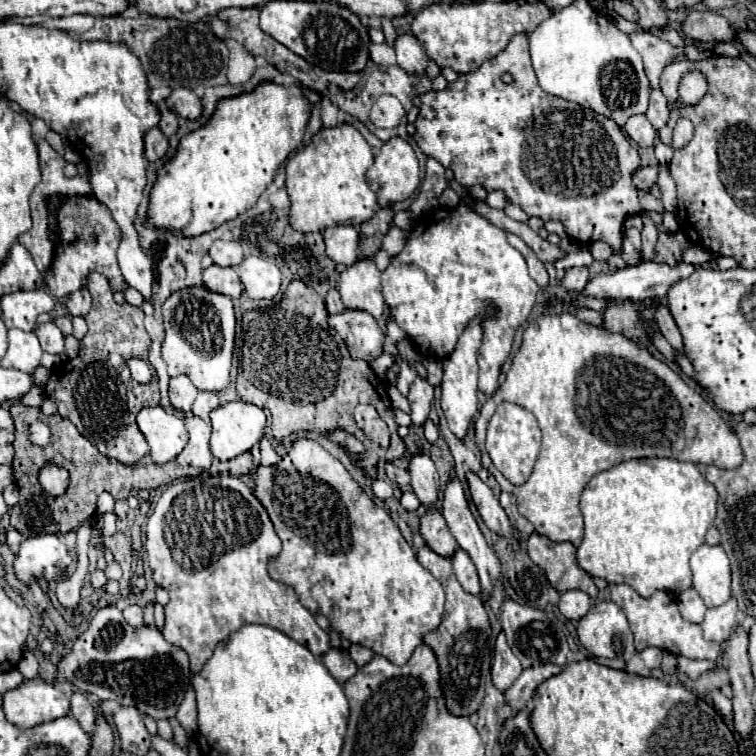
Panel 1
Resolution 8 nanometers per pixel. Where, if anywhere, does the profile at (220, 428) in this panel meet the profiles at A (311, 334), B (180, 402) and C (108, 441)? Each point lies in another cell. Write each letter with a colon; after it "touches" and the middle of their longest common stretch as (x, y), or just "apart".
A: touches (252, 403)
B: apart
C: apart

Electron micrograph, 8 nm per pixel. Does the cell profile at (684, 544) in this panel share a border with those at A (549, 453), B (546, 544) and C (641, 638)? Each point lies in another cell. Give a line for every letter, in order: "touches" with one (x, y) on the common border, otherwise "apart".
A: touches (614, 466)
B: touches (580, 567)
C: touches (640, 594)

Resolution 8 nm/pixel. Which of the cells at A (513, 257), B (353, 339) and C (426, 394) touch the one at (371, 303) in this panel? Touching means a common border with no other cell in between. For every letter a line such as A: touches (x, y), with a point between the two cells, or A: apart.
A: touches (382, 292)
B: touches (364, 310)
C: apart

